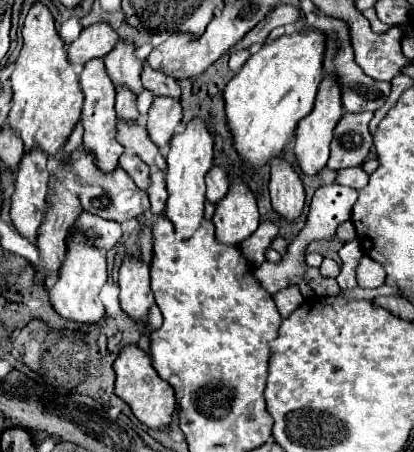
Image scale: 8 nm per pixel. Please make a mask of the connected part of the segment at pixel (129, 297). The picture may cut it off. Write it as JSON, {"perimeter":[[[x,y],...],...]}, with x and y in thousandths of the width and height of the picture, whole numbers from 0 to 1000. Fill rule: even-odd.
{"perimeter":[[[302,564],[287,595],[287,666],[312,701],[326,710],[345,710],[360,679],[374,670],[360,626],[360,582],[350,582],[341,569]]]}

